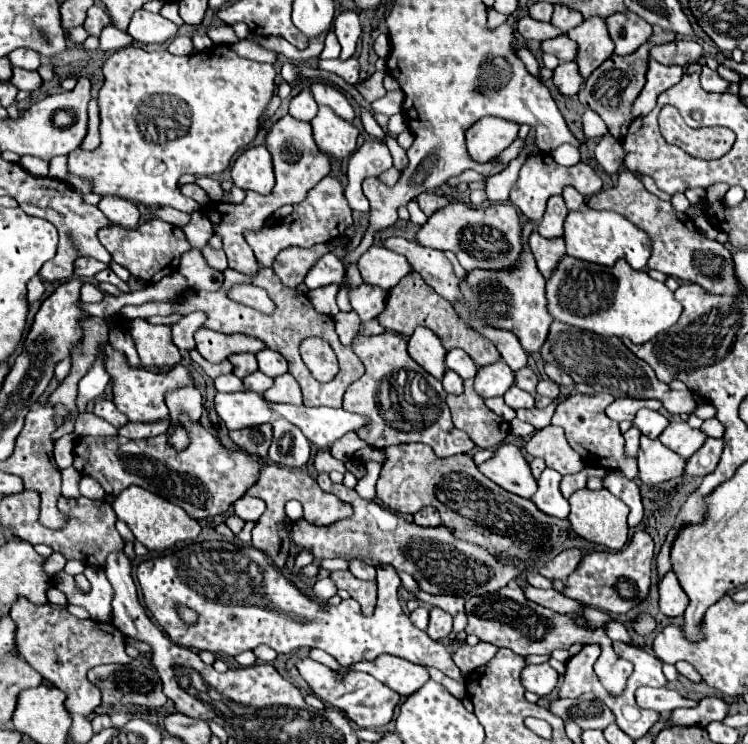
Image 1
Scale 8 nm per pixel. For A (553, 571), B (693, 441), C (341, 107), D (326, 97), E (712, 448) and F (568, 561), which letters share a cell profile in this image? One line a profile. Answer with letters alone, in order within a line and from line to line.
A F
B
C D
E

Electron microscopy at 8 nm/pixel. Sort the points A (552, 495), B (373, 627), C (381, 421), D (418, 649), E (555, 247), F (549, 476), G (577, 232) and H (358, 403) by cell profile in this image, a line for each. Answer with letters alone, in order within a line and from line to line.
A F
B D
C H
E
G

